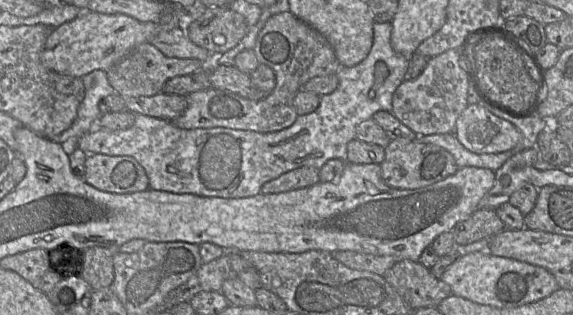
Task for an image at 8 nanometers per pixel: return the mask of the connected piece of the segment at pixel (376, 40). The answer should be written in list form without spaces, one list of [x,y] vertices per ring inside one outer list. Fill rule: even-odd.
[[[374,23],[373,45],[366,59],[353,67],[341,66],[337,72],[339,85],[331,94],[320,96],[318,108],[298,116],[288,128],[277,132],[260,133],[225,127],[181,129],[171,121],[134,114],[133,125],[126,130],[108,130],[94,127],[81,136],[77,148],[88,154],[133,157],[145,170],[149,189],[175,194],[194,194],[204,197],[245,198],[260,193],[261,187],[280,175],[300,167],[320,170],[330,159],[347,160],[347,145],[356,138],[357,126],[378,111],[392,113],[392,98],[398,86],[405,81],[409,59],[395,52],[391,46],[392,23]]]

